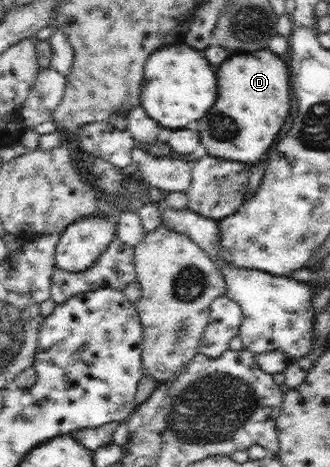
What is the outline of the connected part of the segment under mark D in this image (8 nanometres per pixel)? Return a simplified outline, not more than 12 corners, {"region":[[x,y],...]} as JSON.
{"region":[[269,49],[220,64],[198,120],[207,154],[265,160],[290,114],[289,67]]}

